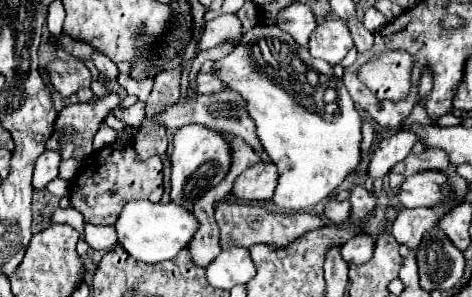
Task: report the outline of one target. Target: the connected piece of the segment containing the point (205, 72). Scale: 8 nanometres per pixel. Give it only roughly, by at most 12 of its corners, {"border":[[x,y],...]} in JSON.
{"border":[[213,61],[197,75],[197,93],[211,95],[221,91],[213,79]]}

